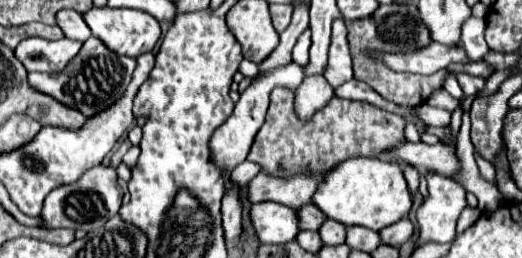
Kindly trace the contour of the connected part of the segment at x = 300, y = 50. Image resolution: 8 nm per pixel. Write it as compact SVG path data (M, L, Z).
M309 29L303 31L303 35L299 37L297 45L293 47L293 59L297 59L297 63L303 67L305 61L309 59L309 47L311 47L311 33Z

